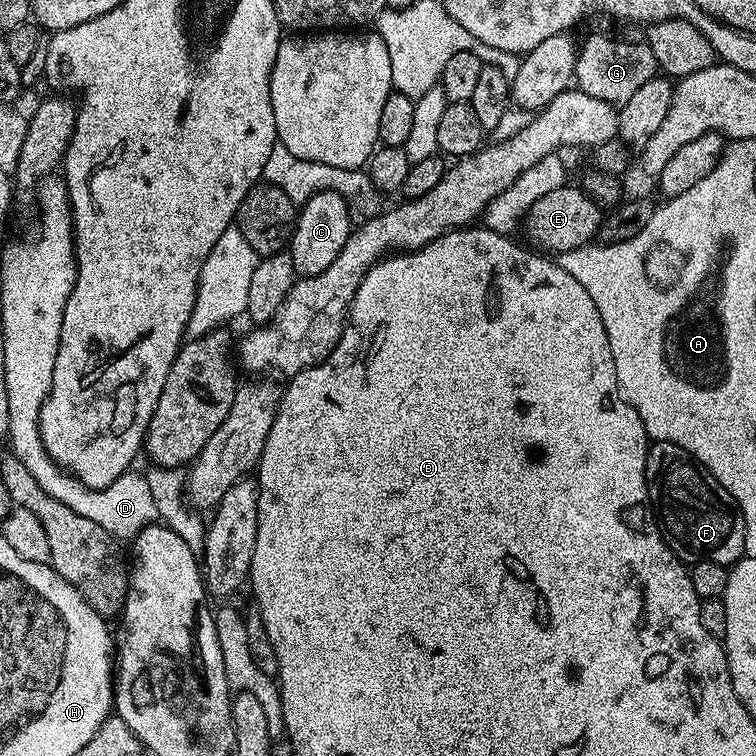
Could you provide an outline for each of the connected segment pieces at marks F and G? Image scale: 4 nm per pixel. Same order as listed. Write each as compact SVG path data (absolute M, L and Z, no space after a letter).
M655 441L648 449L648 496L664 541L679 560L709 560L731 566L745 555L746 526L734 498L704 471L692 455L674 442Z
M592 36L579 45L576 53L574 84L579 91L590 94L602 102L624 105L646 82L657 75L658 65L647 43L631 44L628 40L615 40L612 36Z

